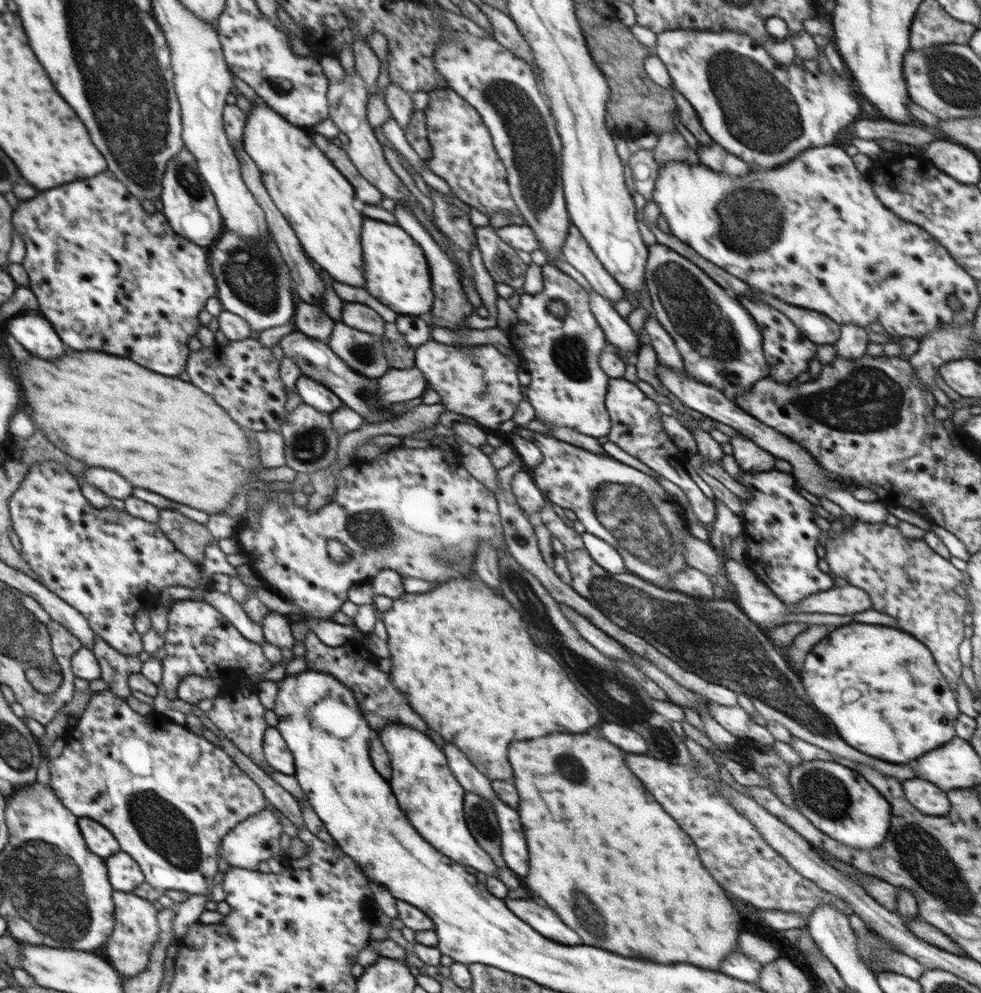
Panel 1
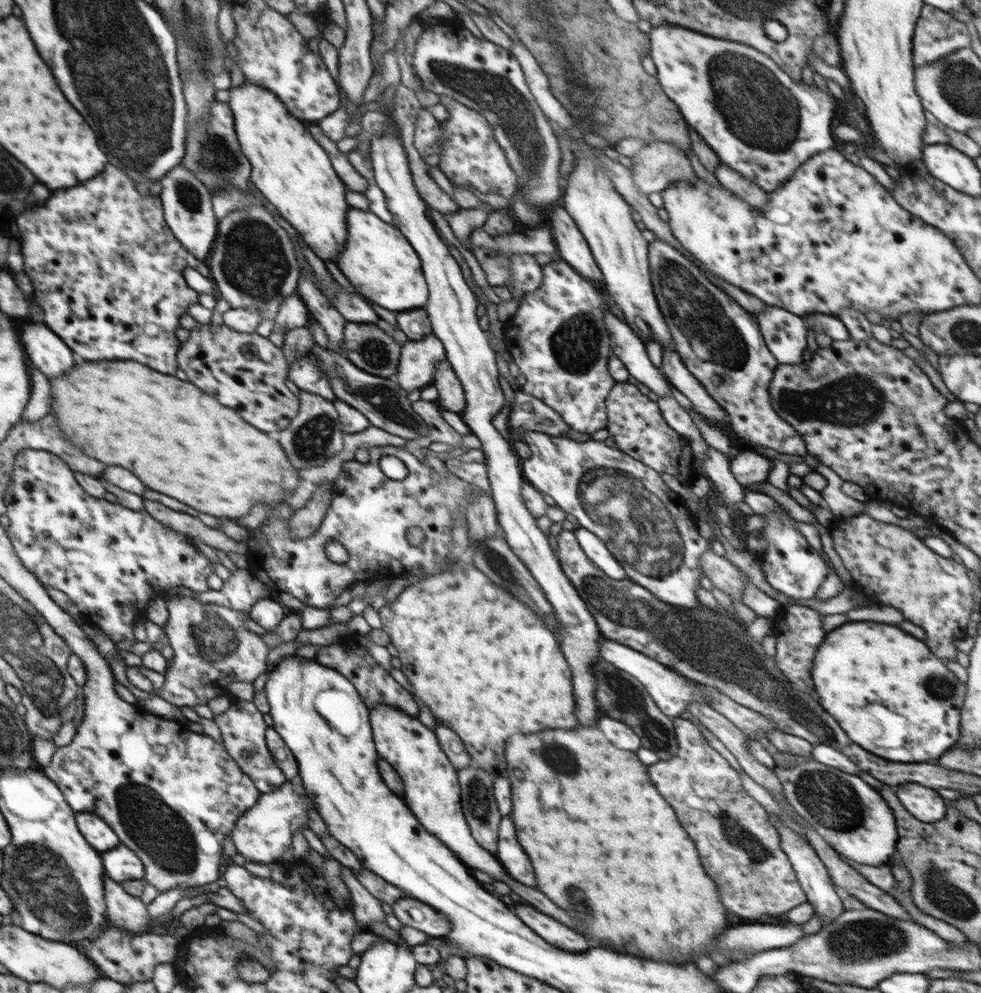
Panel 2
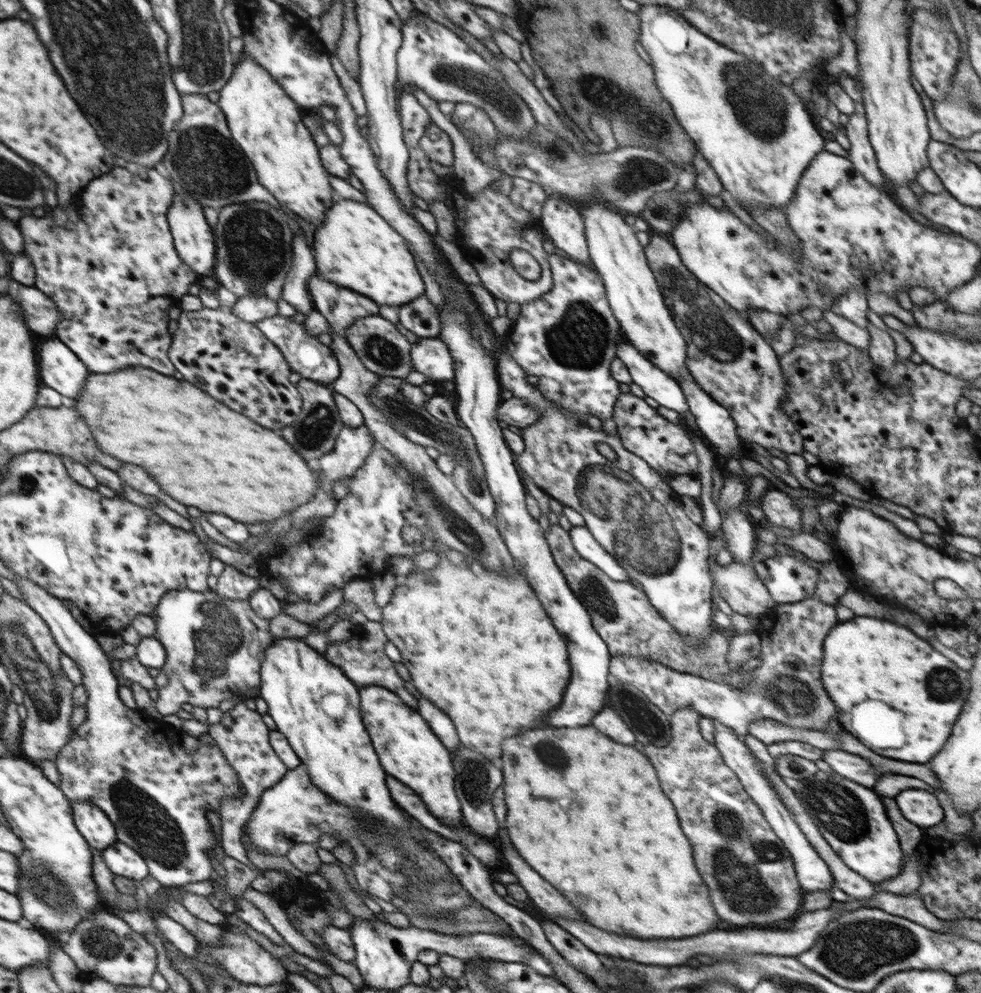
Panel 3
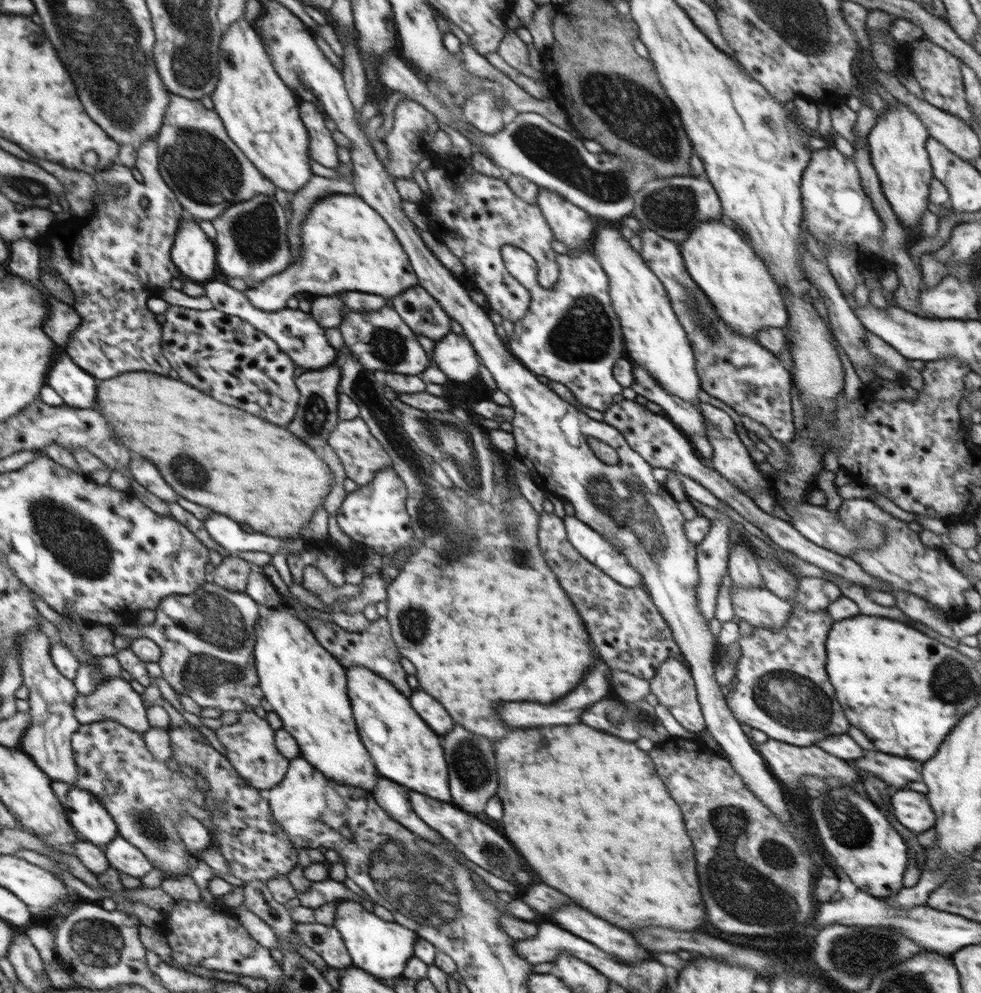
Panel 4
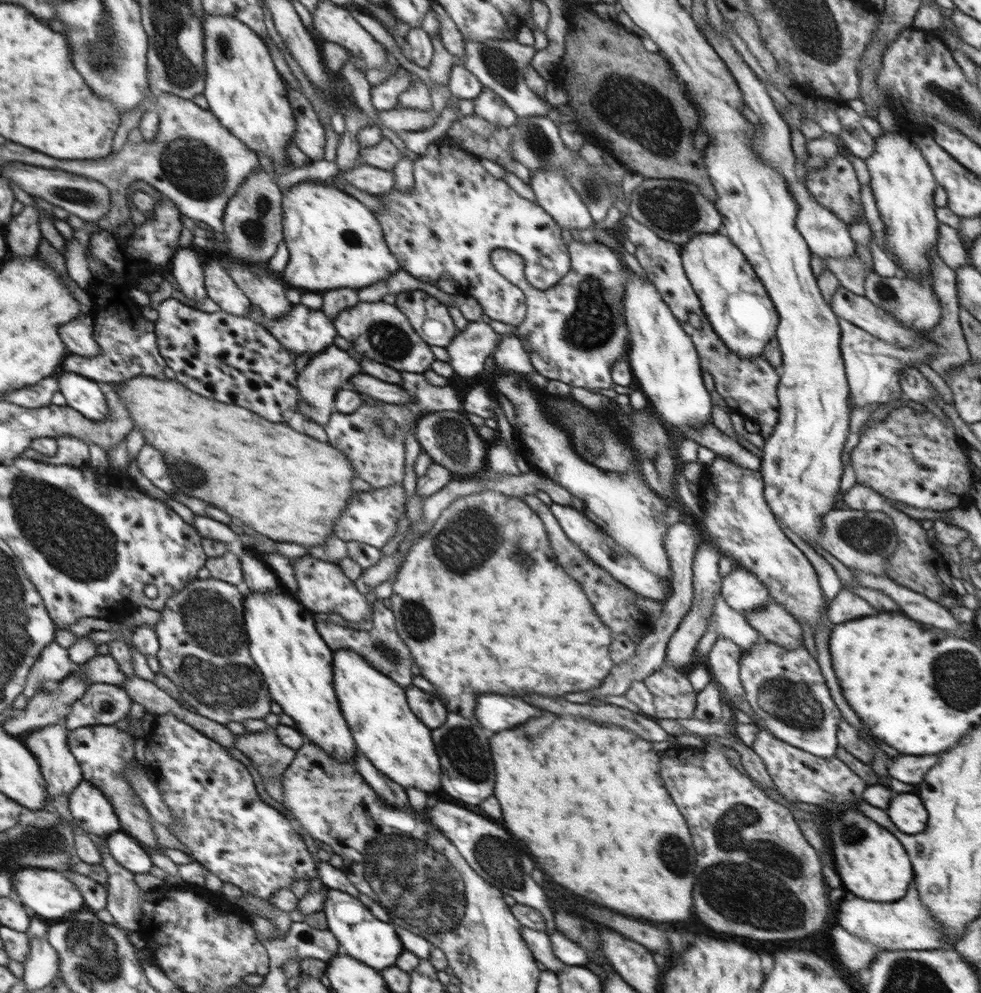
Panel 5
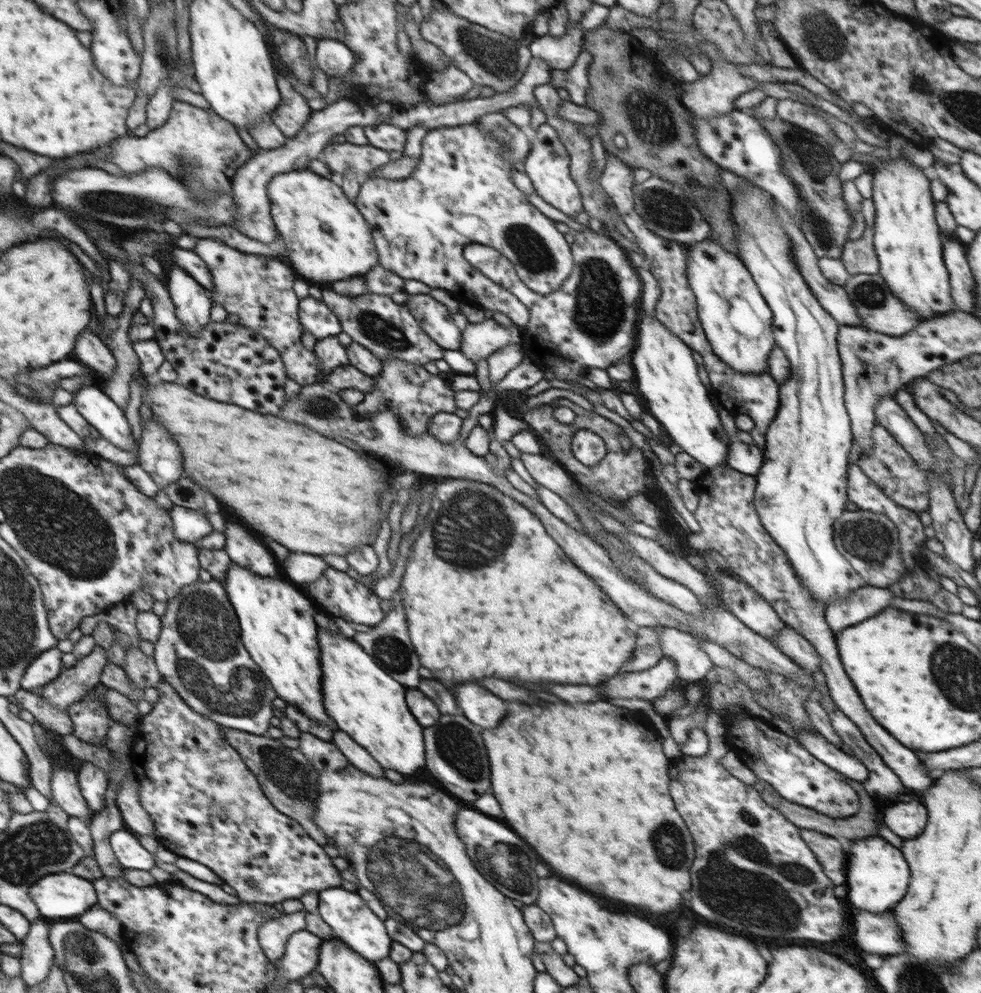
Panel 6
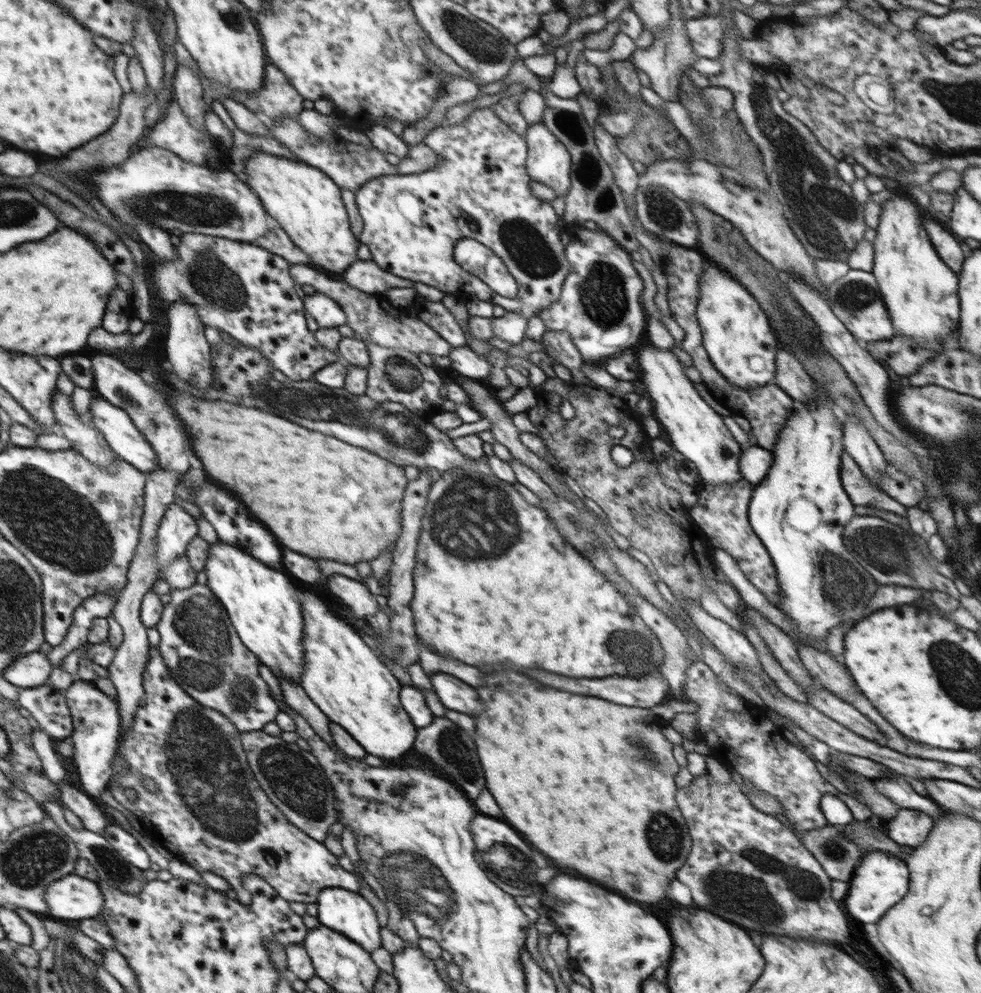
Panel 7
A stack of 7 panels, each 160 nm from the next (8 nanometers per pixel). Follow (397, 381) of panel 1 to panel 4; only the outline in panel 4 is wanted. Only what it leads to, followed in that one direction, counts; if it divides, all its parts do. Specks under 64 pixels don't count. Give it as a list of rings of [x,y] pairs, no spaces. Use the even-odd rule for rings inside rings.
[[[450,332],[444,338],[435,341],[429,359],[450,380],[466,382],[479,374],[477,352],[464,334]]]

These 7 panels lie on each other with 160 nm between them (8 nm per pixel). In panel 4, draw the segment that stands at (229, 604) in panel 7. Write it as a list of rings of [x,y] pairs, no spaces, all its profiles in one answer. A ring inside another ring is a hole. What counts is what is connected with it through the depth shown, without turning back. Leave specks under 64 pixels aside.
[[[285,604],[277,608],[263,609],[255,626],[255,636],[253,653],[259,687],[264,698],[270,702],[272,710],[280,716],[282,729],[287,730],[298,743],[301,756],[328,780],[333,780],[338,784],[357,786],[364,790],[374,790],[380,774],[376,772],[377,768],[374,768],[374,762],[358,736],[348,696],[346,668],[316,640],[308,625],[296,616],[290,606]]]

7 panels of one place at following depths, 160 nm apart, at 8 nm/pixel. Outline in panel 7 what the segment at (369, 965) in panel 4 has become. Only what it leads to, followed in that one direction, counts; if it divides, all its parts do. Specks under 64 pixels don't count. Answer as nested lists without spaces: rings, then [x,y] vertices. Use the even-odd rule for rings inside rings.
[[[345,888],[322,889],[318,895],[317,918],[320,924],[334,930],[344,937],[351,939],[352,942],[362,946],[368,953],[374,953],[381,948],[380,923],[374,907],[358,892],[352,892]]]

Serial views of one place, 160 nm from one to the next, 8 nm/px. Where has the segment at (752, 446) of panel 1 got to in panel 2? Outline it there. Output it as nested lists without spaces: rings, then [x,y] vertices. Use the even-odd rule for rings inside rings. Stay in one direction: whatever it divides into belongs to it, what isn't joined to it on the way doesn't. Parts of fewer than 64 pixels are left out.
[[[751,450],[740,451],[734,460],[731,459],[731,472],[745,490],[754,483],[766,482],[772,468],[770,459]]]

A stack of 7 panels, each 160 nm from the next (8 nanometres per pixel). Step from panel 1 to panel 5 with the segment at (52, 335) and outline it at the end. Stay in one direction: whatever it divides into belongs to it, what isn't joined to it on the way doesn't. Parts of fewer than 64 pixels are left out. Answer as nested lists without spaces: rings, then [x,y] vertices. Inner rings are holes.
[[[61,372],[58,375],[59,391],[65,396],[66,404],[80,411],[90,421],[104,422],[110,416],[106,396],[98,383],[84,378],[84,375]]]

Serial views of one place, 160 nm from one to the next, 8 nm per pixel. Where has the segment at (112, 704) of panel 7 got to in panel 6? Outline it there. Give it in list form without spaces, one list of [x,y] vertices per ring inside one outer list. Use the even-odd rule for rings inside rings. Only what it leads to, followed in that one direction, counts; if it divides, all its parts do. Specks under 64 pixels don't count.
[[[92,688],[80,702],[75,702],[67,708],[67,713],[73,723],[74,736],[92,745],[102,744],[108,732],[112,729],[112,710],[100,698],[99,690]],[[86,761],[79,772],[80,786],[83,789],[83,797],[91,812],[102,810],[107,804],[107,787],[110,785],[108,774],[93,763]]]

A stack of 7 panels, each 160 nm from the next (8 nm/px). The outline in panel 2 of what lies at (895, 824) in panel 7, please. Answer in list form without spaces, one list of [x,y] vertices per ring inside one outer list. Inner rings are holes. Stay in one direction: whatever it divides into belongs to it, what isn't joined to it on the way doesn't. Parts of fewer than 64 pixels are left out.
[[[916,782],[912,784],[902,784],[896,790],[900,802],[904,808],[918,820],[925,823],[937,823],[942,820],[947,813],[947,804],[944,804],[938,792],[920,786]]]

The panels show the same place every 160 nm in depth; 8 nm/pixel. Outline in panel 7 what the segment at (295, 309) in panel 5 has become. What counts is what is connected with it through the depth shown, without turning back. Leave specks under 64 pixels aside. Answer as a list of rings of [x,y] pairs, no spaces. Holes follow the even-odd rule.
[[[315,292],[306,295],[303,300],[306,312],[316,320],[318,326],[322,328],[332,328],[346,324],[346,315],[340,305],[331,298]]]

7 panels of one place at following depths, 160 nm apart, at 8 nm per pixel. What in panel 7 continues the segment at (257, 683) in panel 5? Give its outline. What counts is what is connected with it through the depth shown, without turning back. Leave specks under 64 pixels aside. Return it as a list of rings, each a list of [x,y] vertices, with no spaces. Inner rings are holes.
[[[208,586],[174,590],[159,624],[159,655],[172,678],[202,706],[223,714],[241,732],[263,730],[281,711],[260,676],[259,658],[244,646],[220,599]]]

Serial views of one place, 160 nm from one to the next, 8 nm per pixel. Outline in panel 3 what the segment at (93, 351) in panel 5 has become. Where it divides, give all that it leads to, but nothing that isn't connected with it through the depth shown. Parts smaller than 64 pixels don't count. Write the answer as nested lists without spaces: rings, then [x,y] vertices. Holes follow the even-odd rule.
[[[12,280],[8,283],[7,294],[22,306],[24,319],[32,330],[44,336],[56,337],[58,324],[62,321],[62,311],[50,295],[38,287],[24,286]]]

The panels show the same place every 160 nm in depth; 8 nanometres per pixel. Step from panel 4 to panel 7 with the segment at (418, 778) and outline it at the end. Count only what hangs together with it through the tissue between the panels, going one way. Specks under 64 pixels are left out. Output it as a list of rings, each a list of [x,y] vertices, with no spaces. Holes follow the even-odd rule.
[[[304,592],[301,601],[305,622],[302,639],[305,669],[301,678],[301,687],[310,700],[318,706],[330,722],[347,730],[368,754],[373,754],[383,760],[398,760],[404,754],[410,754],[418,728],[410,721],[402,706],[399,697],[401,682],[391,673],[377,651],[364,643],[359,635],[360,631],[345,619],[340,620],[336,614],[332,614],[318,596]]]

